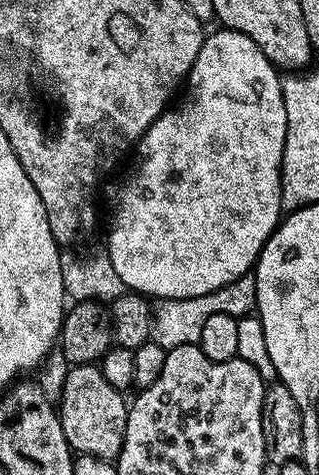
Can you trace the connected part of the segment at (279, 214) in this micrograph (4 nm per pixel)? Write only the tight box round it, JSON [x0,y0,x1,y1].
[107,29,287,301]

